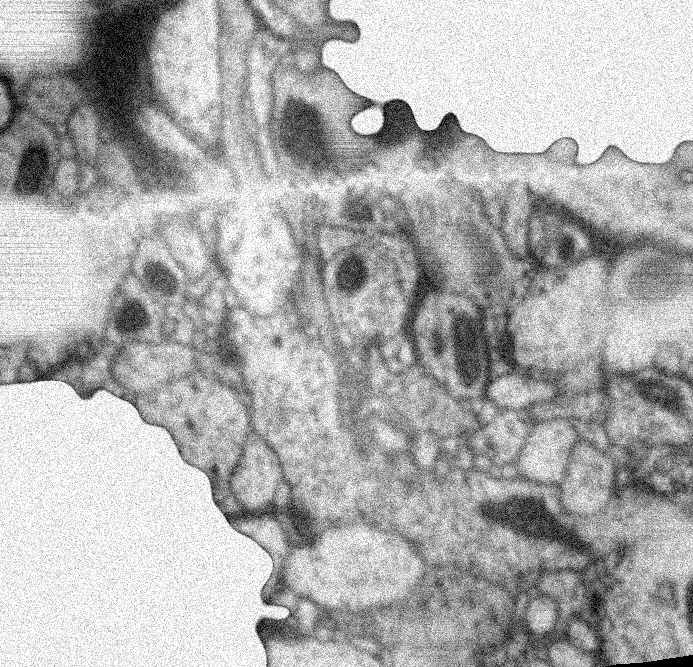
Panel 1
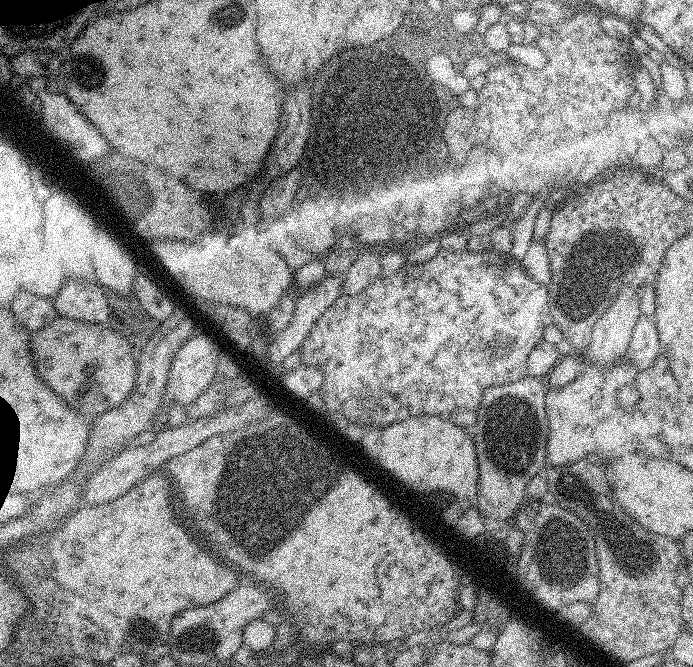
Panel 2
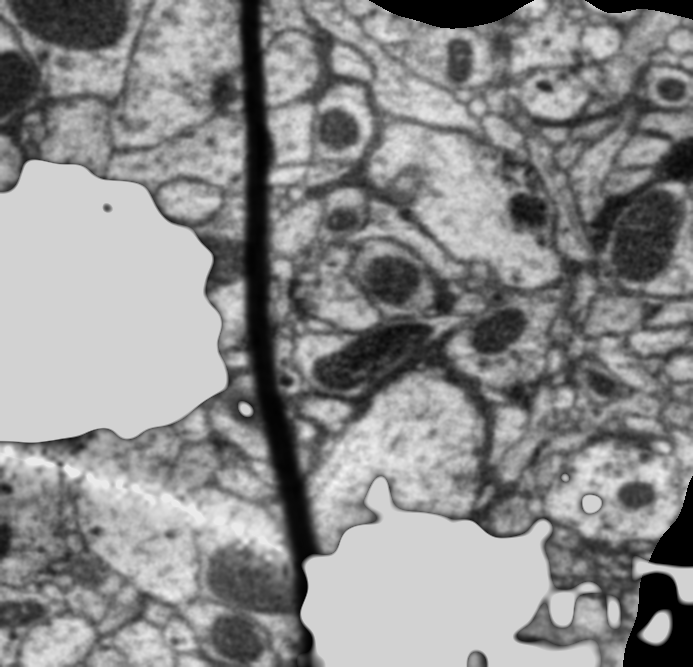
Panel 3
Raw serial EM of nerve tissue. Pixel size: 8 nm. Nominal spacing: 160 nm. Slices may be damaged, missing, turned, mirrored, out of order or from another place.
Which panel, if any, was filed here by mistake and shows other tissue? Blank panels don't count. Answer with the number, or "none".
2

